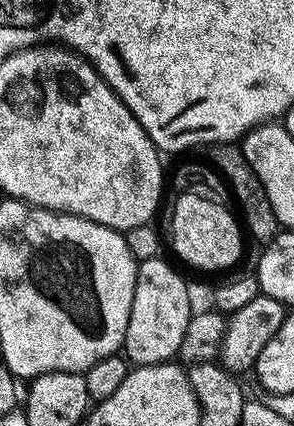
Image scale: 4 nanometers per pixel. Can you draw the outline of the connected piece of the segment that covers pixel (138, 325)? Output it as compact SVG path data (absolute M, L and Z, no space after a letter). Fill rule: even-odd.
M159 257L157 259L144 259L138 263L136 289L132 297L132 309L130 310L130 320L124 344L125 358L134 365L171 362L179 354L181 341L185 337L192 316L190 291L186 288L185 281L174 272L173 265L165 263L164 260L165 258Z

